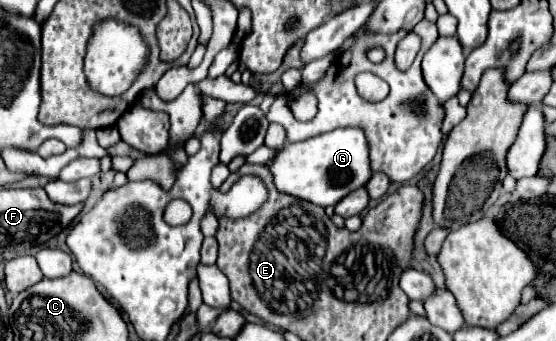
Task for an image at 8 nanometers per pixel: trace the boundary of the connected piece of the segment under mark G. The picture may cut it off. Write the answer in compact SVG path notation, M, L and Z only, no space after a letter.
M342 127L300 143L290 143L288 147L280 149L270 169L280 191L292 193L294 197L322 207L336 205L354 189L364 187L372 177L366 133L358 127Z

